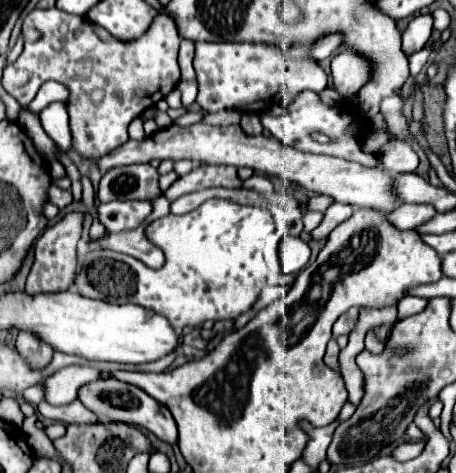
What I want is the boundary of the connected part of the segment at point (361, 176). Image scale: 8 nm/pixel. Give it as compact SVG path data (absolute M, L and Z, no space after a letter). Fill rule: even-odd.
M204 122L192 126L178 126L172 124L166 130L158 130L152 136L146 136L140 142L128 140L116 152L102 156L98 166L102 172L114 166L126 164L142 164L150 160L198 160L202 164L222 164L222 166L246 166L254 172L262 172L266 176L278 176L282 180L290 180L308 192L332 196L338 202L352 204L358 208L372 208L380 212L390 212L400 206L396 194L392 192L392 176L386 174L382 168L366 168L356 162L348 162L342 158L322 156L322 154L308 154L300 152L292 146L280 144L272 136L248 136L238 124L230 126L210 126Z

